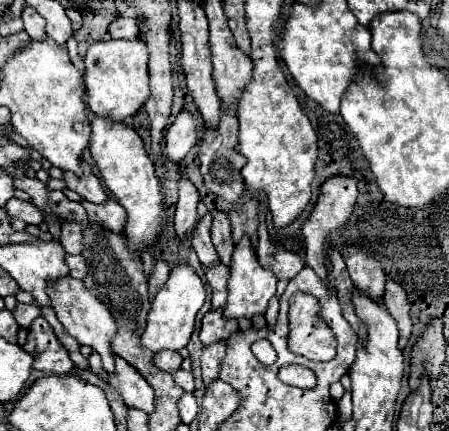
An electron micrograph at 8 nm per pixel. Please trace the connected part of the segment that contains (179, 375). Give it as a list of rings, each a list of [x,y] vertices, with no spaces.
[[[177,370],[177,372],[173,372],[173,380],[175,380],[185,392],[193,392],[193,390],[195,390],[195,378],[193,378],[193,374],[187,372],[187,370]]]

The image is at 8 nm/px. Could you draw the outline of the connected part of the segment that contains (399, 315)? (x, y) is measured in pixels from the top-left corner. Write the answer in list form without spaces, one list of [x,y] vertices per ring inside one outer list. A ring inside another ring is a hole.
[[[385,292],[385,306],[389,310],[389,314],[395,318],[397,326],[399,326],[399,348],[405,350],[411,330],[413,330],[413,322],[409,318],[409,302],[405,292]]]

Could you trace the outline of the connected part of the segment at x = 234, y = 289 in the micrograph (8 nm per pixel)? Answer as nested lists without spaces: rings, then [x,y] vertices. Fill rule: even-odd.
[[[241,240],[235,246],[233,252],[233,262],[231,262],[231,272],[229,272],[229,296],[227,296],[227,306],[223,310],[223,316],[227,320],[235,318],[249,318],[253,320],[255,316],[263,316],[269,308],[269,300],[275,296],[275,288],[277,288],[277,280],[273,276],[273,272],[265,272],[259,262],[257,256],[249,244],[249,240]]]

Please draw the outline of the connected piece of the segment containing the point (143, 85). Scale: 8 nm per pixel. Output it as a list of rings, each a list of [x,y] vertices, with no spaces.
[[[141,38],[107,40],[89,46],[85,56],[85,104],[99,116],[125,122],[135,116],[149,98],[149,50]]]

